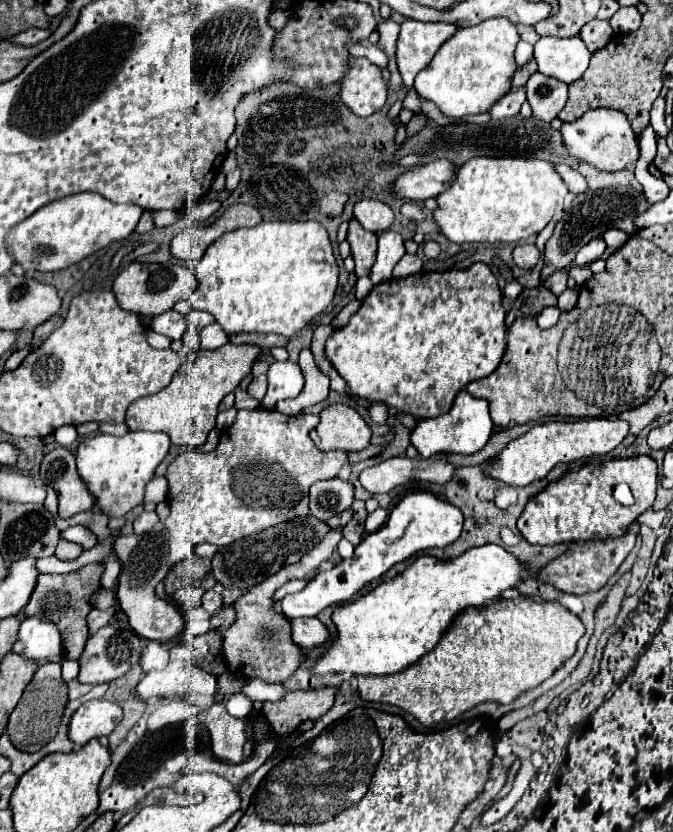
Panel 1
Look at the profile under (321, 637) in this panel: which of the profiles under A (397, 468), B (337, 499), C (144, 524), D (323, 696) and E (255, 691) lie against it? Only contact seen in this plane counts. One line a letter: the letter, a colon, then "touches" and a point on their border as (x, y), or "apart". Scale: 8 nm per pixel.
A: apart
B: apart
C: apart
D: apart
E: apart

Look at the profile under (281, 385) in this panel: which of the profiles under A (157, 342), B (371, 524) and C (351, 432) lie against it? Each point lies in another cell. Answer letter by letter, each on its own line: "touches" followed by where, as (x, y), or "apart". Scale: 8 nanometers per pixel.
A: apart
B: apart
C: apart

